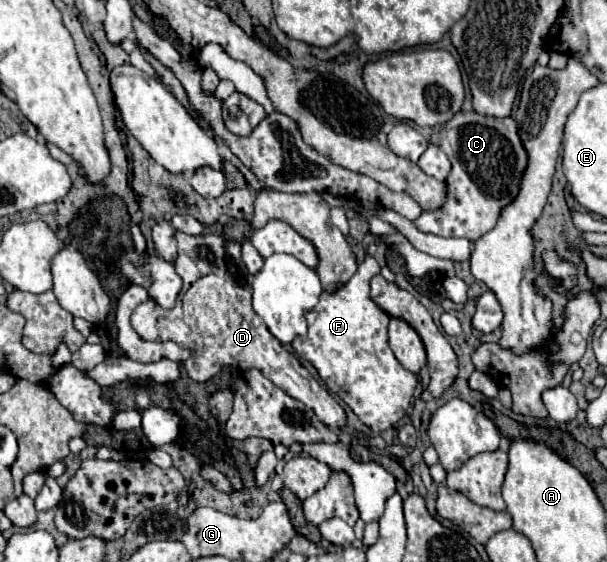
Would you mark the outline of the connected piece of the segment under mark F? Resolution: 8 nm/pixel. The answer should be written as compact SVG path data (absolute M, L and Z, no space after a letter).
M366 255L350 281L332 293L322 291L320 301L306 315L308 333L296 337L292 347L316 367L326 387L334 391L372 433L382 433L406 415L418 375L408 373L388 345L390 315L370 297L370 279L376 273L380 273L380 265L372 255Z

